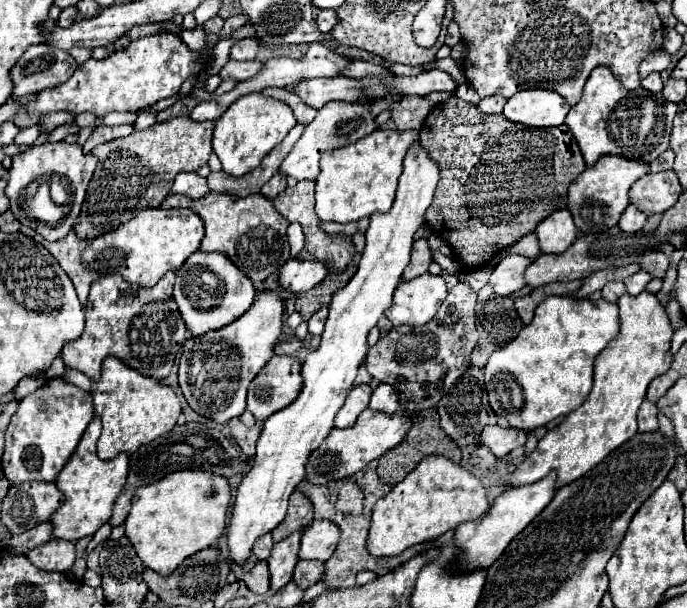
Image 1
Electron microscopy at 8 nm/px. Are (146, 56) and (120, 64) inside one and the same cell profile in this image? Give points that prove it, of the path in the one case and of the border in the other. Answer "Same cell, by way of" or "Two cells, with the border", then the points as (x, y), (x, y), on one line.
Same cell, by way of (126, 66)

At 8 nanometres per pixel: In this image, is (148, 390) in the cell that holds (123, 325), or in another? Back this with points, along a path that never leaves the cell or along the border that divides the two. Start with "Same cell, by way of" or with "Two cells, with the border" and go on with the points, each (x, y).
Two cells, with the border (107, 358), (110, 356), (116, 357), (122, 361), (122, 364), (135, 369), (141, 375), (145, 375), (148, 378), (152, 377), (155, 381), (161, 382)

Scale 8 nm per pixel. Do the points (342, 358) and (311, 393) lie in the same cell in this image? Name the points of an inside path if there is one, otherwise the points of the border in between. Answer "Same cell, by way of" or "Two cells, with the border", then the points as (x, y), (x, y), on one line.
Same cell, by way of (327, 376)

